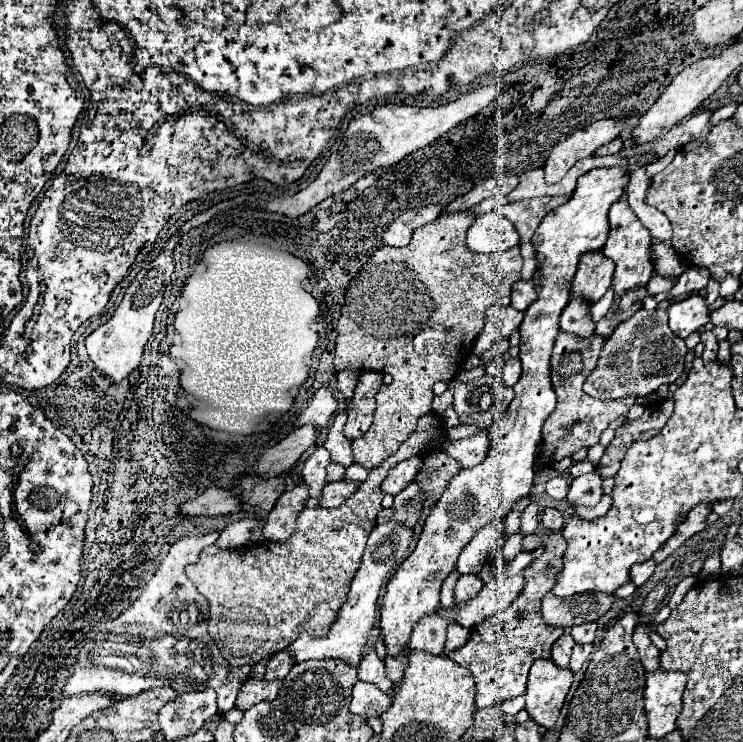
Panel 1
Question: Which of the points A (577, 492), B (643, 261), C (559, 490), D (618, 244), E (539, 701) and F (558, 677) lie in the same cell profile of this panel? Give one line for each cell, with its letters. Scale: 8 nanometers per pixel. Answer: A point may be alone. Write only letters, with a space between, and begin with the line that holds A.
A
B D
C
E F

